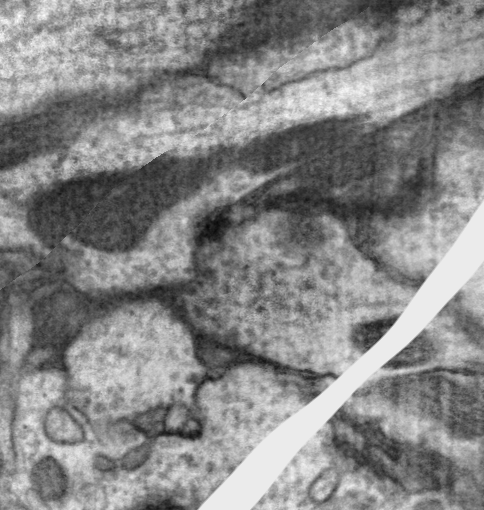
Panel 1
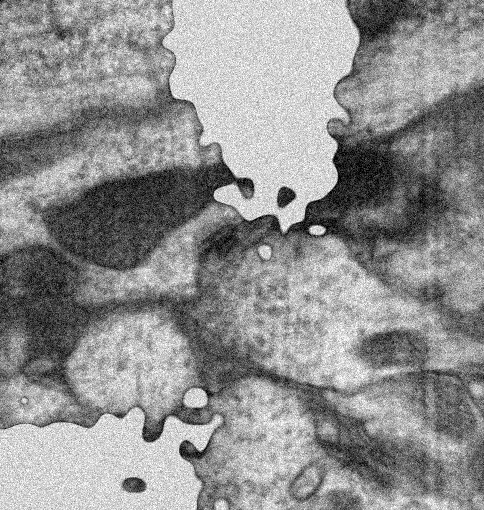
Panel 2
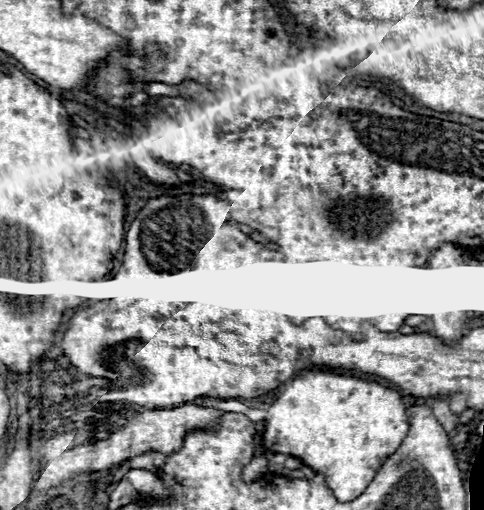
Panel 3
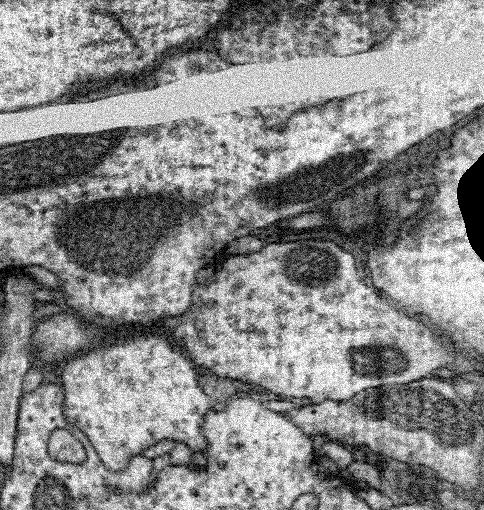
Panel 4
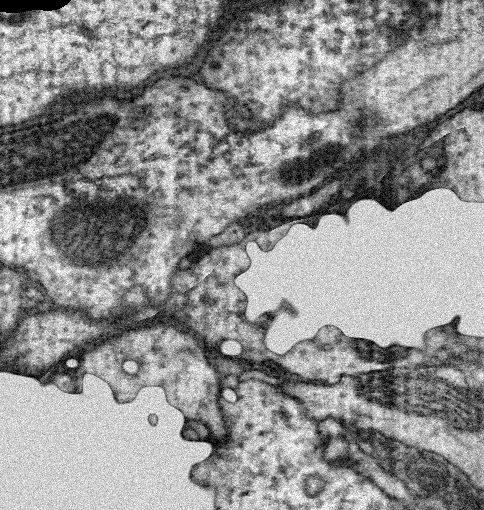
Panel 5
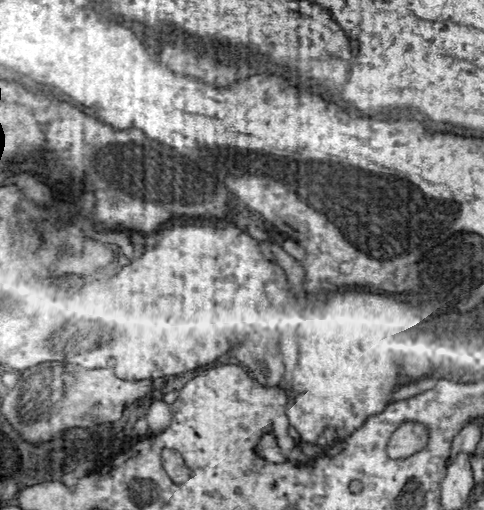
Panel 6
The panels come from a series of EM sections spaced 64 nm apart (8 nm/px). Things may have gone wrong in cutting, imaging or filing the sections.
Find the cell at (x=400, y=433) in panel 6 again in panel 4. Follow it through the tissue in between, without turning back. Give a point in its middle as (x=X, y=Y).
(x=63, y=447)

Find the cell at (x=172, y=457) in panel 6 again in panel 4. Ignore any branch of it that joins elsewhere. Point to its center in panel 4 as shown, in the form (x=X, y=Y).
(x=304, y=507)

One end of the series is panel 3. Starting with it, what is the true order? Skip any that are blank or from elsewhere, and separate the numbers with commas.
3, 5, 4, 1, 2, 6

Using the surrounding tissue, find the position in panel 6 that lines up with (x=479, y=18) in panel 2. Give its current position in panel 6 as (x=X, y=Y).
(x=24, y=10)

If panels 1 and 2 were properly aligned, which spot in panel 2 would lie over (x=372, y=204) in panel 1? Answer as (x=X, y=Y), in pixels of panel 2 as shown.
(x=377, y=223)

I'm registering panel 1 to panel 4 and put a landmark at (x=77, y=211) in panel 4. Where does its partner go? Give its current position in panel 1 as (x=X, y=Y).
(x=52, y=193)

